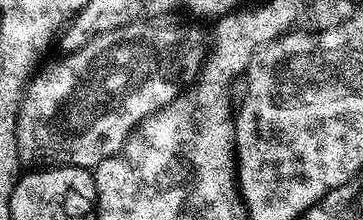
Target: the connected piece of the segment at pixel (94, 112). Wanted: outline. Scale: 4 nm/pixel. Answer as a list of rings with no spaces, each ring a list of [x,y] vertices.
[[[167,17],[145,18],[142,22],[131,22],[125,26],[114,28],[110,32],[98,35],[97,38],[89,38],[87,44],[78,48],[78,52],[64,54],[61,62],[53,64],[49,70],[42,74],[37,73],[32,81],[29,81],[21,99],[20,111],[16,114],[16,139],[18,140],[18,152],[21,163],[28,168],[47,168],[50,166],[83,166],[95,168],[102,164],[110,156],[114,156],[126,144],[133,130],[152,114],[166,108],[173,100],[180,97],[182,91],[193,85],[199,78],[206,57],[206,38],[196,26],[187,26],[184,22],[167,22]]]

